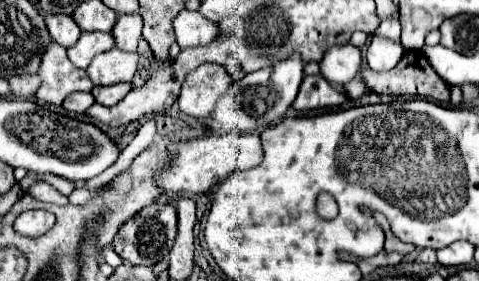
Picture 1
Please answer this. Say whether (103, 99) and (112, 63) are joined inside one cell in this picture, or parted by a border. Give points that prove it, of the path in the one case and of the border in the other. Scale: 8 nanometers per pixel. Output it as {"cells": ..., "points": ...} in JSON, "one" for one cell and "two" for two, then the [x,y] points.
{"cells":"two","points":[[95,86],[108,86],[115,85],[121,82],[130,82]]}

